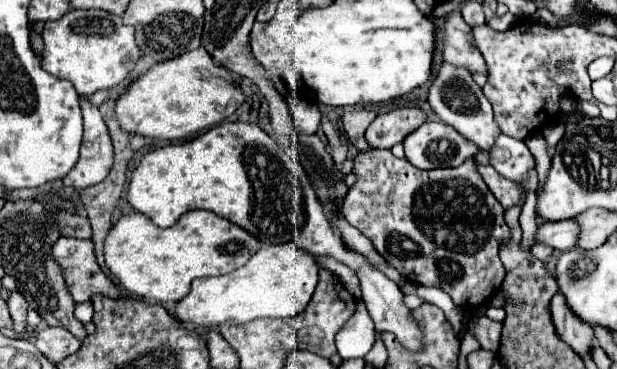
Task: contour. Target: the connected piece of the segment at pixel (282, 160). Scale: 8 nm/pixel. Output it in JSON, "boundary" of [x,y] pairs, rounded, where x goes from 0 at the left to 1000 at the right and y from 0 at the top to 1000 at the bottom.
{"boundary":[[[361,333],[352,344],[342,344],[339,355],[326,360],[323,371],[293,388],[293,393],[271,393],[258,398],[245,415],[238,415],[222,458],[212,474],[206,539],[212,561],[232,583],[238,583],[254,615],[277,615],[297,577],[313,566],[332,566],[355,588],[365,588],[378,610],[387,610],[400,631],[407,631],[413,648],[420,648],[423,664],[449,664],[449,659],[478,659],[488,675],[501,680],[504,691],[536,691],[559,718],[566,718],[588,783],[588,821],[595,827],[595,843],[608,875],[608,892],[640,902],[643,919],[666,951],[682,946],[682,897],[666,864],[666,843],[653,827],[653,794],[640,762],[627,762],[618,734],[605,729],[585,691],[566,680],[553,642],[540,631],[530,583],[524,572],[524,556],[517,550],[491,453],[462,409],[452,404],[452,393],[420,344],[410,333]]]}

